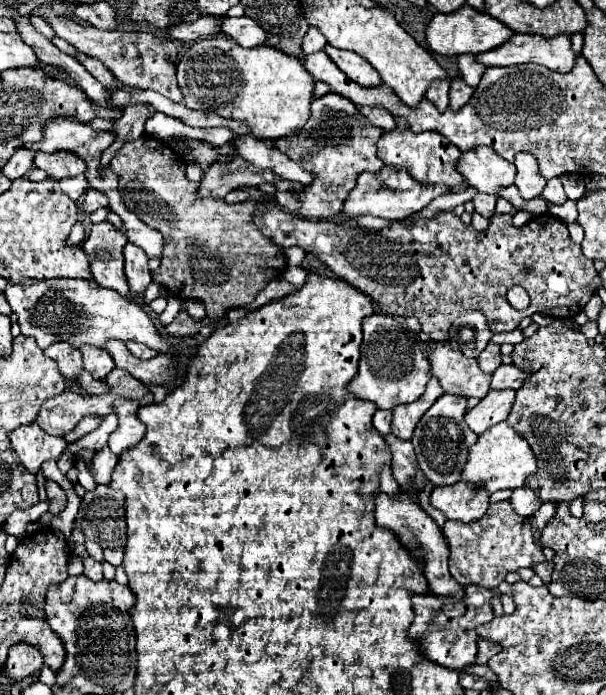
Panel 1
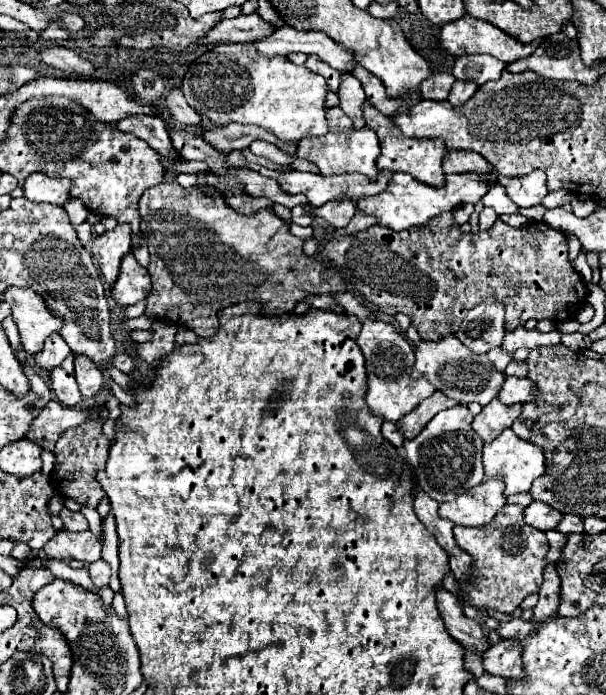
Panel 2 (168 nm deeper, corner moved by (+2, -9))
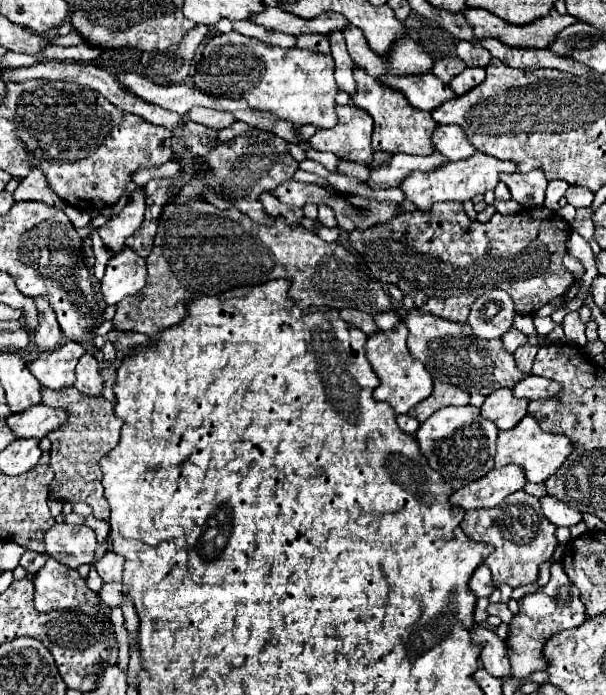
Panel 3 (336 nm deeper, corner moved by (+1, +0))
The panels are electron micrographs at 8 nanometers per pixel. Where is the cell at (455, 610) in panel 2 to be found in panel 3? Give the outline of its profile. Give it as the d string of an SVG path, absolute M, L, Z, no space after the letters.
M472 627L472 639L474 643L482 645L482 663L484 669L496 677L496 679L508 679L512 677L510 673L510 661L506 657L506 643L500 641L500 637L484 627Z

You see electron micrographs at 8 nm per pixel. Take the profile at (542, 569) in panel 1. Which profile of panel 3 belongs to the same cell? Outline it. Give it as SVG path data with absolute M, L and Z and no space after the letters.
M560 563L552 565L552 577L544 585L544 589L548 589L548 593L536 591L536 593L524 595L519 601L520 613L514 615L514 619L510 621L510 633L506 639L506 649L508 649L508 659L512 665L512 675L516 679L526 679L534 671L546 669L548 661L542 655L546 641L554 633L558 633L562 629L578 627L586 621L586 609L584 609L584 603L580 601L580 593L576 589L576 585L564 573Z

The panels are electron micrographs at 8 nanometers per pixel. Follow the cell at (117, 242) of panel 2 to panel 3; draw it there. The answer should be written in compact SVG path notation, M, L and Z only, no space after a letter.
M136 189L128 205L118 215L114 215L104 227L98 229L104 245L110 247L114 253L120 253L124 249L126 237L130 237L134 231L140 229L144 219L144 209L146 209L144 201L146 201L146 191Z

